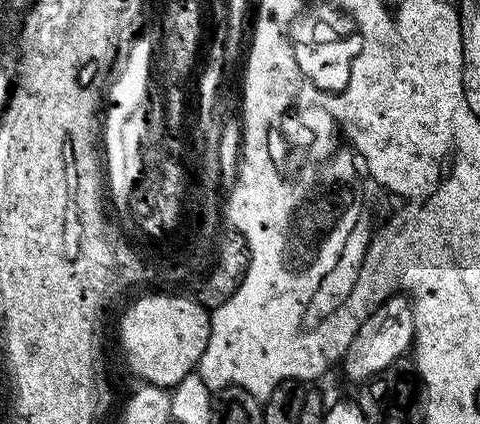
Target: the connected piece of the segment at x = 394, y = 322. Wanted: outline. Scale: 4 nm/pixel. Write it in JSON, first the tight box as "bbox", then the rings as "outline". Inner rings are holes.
{"bbox":[340,294,414,381],"outline":[[[393,294],[379,304],[366,321],[356,330],[346,355],[340,361],[340,368],[346,371],[350,380],[369,381],[393,368],[399,363],[402,355],[411,351],[414,342],[414,310],[405,295]]]}

